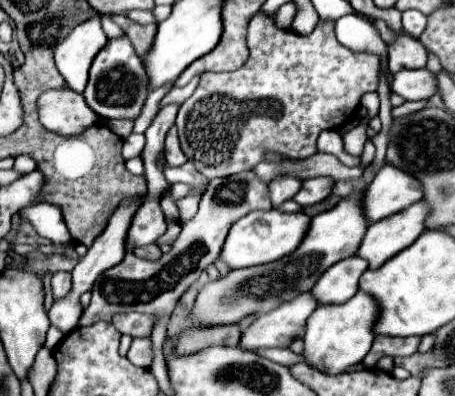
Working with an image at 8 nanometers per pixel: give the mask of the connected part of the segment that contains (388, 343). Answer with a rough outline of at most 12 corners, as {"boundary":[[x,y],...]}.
{"boundary":[[378,335],[364,357],[374,367],[384,355],[412,355],[420,337]]}

